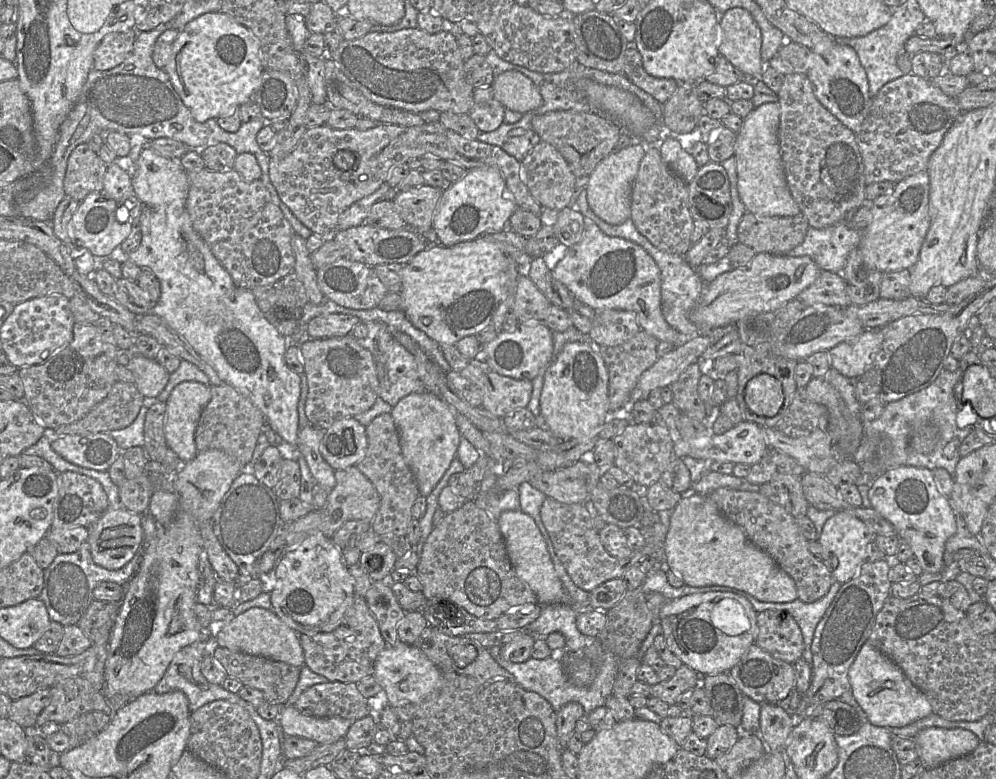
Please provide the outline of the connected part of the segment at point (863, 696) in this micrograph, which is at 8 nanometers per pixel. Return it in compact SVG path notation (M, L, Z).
M868 640L849 669L851 691L868 720L878 727L903 727L933 713L925 694L904 672Z

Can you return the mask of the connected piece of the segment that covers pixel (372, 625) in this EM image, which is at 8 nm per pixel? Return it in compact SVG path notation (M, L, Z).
M354 595L343 623L332 632L300 635L305 664L314 673L330 682L358 683L373 675L377 655L387 645L371 614L365 597Z

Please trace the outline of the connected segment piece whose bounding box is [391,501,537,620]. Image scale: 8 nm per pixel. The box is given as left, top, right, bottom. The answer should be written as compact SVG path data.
M466 501L460 508L444 515L428 536L415 569L422 584L422 591L411 591L404 583L391 585L400 605L407 612L421 611L428 600L448 600L480 619L497 620L502 614L524 604L536 604L537 596L530 586L521 580L509 559L506 545L497 520L473 501Z

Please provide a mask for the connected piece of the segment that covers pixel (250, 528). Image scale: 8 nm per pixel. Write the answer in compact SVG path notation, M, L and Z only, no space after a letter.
M261 432L250 463L233 481L212 518L213 531L217 539L227 555L238 566L240 577L236 583L258 578L256 573L257 560L267 551L285 526L279 510L281 500L278 499L273 489L265 486L253 474L253 465L269 446L269 439L264 432Z

